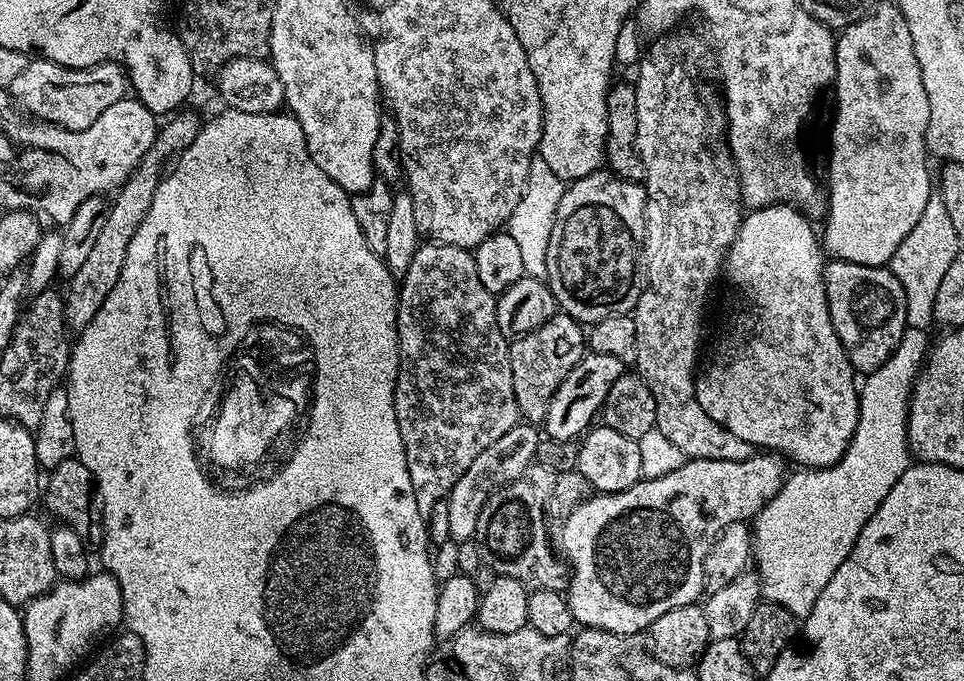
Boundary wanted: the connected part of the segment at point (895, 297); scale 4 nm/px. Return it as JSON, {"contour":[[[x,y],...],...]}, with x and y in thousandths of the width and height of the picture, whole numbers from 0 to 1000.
{"contour":[[[860,380],[855,391],[855,424],[859,439],[859,454],[865,485],[878,514],[881,532],[889,548],[899,549],[911,543],[932,508],[936,490],[942,483],[940,473],[940,432],[936,414],[925,401],[924,392],[894,391],[877,382]]]}

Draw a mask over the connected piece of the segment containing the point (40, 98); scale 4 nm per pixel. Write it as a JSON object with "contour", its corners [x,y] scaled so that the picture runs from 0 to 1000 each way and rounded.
{"contour":[[[30,87],[27,103],[15,115],[10,140],[28,169],[58,182],[70,194],[89,191],[102,179],[102,167],[130,145],[135,125],[133,113],[123,94],[100,94],[96,100],[70,100],[54,88]]]}

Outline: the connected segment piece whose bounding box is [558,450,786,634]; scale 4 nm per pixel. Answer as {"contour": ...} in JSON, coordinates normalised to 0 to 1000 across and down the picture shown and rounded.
{"contour":[[[796,661],[780,668],[774,673],[773,677],[743,677],[714,673],[711,674],[707,684],[703,684],[703,690],[699,690],[687,702],[678,702],[677,705],[666,702],[658,714],[654,714],[644,722],[614,725],[609,731],[603,733],[592,747],[594,752],[586,761],[585,777],[582,778],[581,787],[579,781],[579,799],[583,806],[584,821],[591,836],[591,850],[587,874],[589,888],[593,897],[594,912],[607,922],[619,922],[620,925],[636,928],[637,931],[664,931],[671,925],[683,907],[687,907],[687,902],[691,902],[691,896],[699,896],[703,890],[723,885],[730,869],[730,833],[732,831],[732,814],[737,814],[737,802],[741,802],[741,796],[750,775],[767,764],[779,765],[795,743],[795,737],[799,737],[799,731],[803,731],[803,725],[807,725],[807,720],[812,714],[815,703],[813,681],[815,683],[814,671]]]}

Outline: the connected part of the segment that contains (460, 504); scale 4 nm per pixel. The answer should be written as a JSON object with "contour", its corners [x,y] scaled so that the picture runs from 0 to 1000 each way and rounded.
{"contour":[[[537,620],[517,649],[504,655],[492,678],[488,678],[488,690],[471,708],[471,714],[465,721],[463,730],[467,743],[467,789],[476,796],[489,793],[493,789],[496,772],[496,755],[500,755],[500,743],[510,730],[511,722],[520,715],[524,706],[530,708],[537,700],[555,677],[558,649],[562,643],[561,636],[553,624],[547,620]]]}

